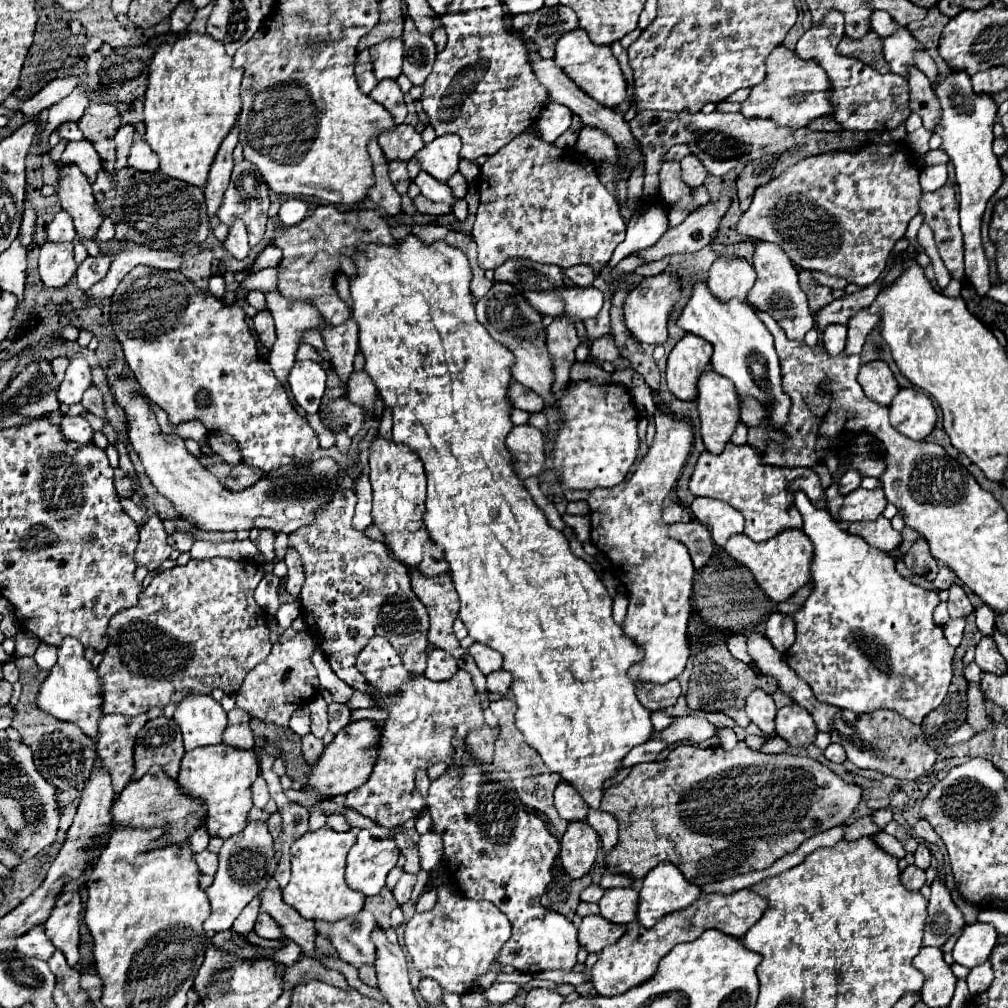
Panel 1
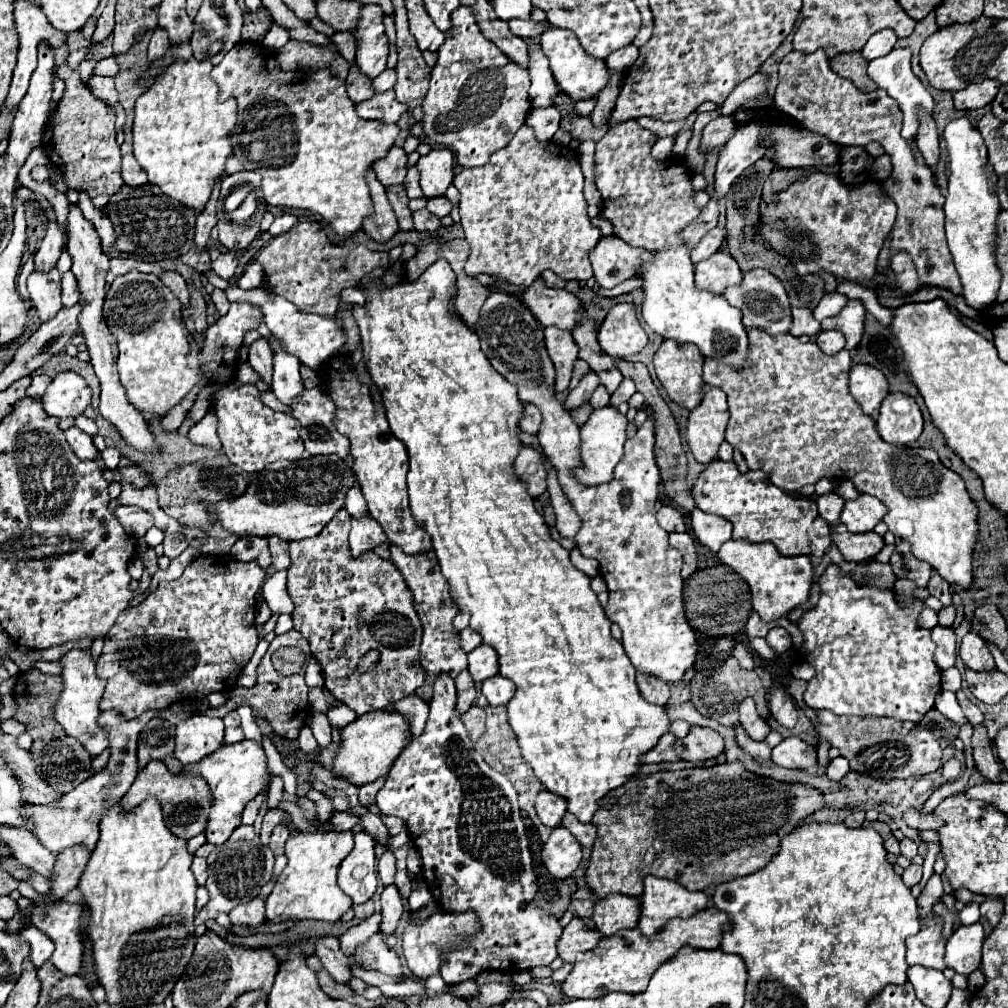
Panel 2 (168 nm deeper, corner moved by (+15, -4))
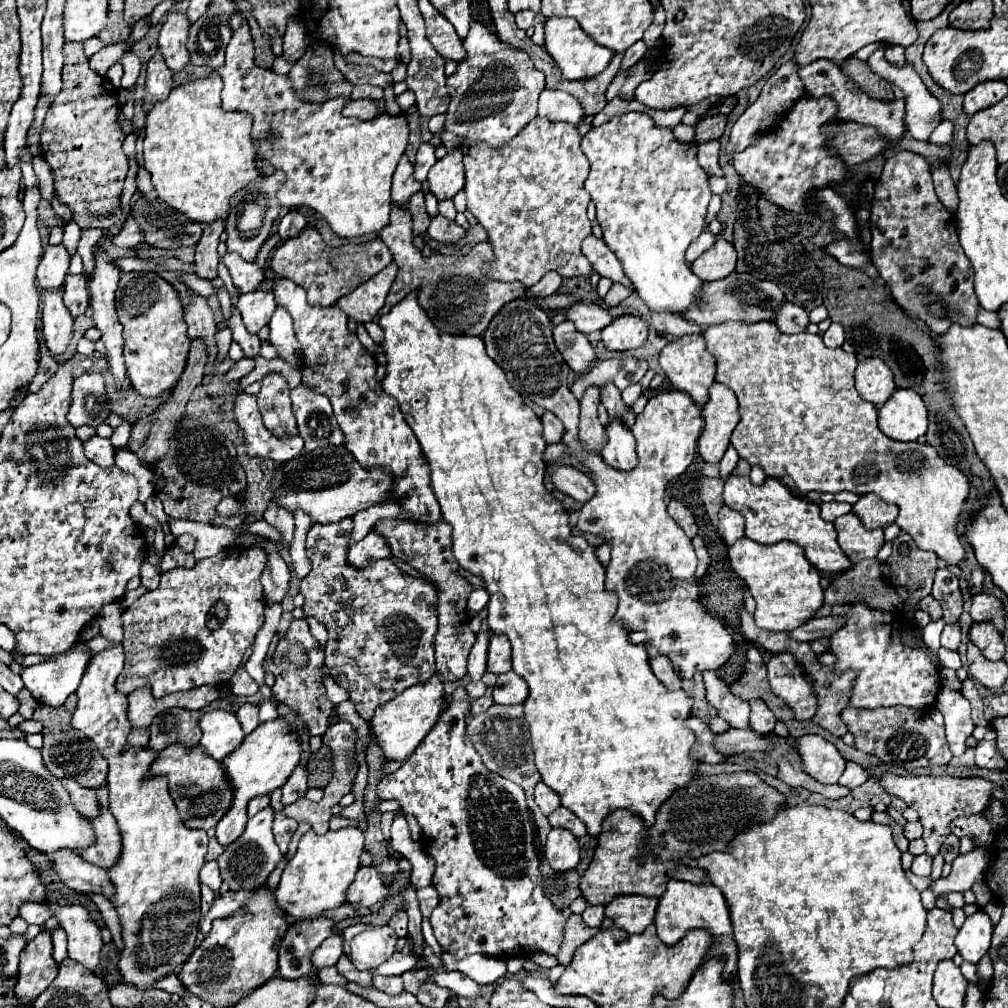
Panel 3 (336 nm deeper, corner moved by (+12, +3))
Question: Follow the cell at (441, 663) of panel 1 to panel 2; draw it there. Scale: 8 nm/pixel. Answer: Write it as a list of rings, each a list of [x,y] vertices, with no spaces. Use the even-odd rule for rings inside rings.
[[[441,674],[435,682],[435,694],[423,734],[413,738],[401,752],[387,774],[385,786],[375,798],[381,814],[393,814],[405,820],[411,844],[421,854],[421,874],[437,906],[441,906],[445,912],[471,910],[477,914],[481,924],[479,932],[471,936],[465,946],[459,946],[451,954],[441,954],[441,978],[447,984],[471,980],[483,970],[513,974],[519,970],[531,970],[535,966],[549,966],[557,958],[555,946],[563,930],[555,916],[533,906],[533,898],[537,894],[537,876],[533,870],[529,836],[521,818],[517,792],[505,774],[493,770],[489,764],[485,764],[483,756],[475,752],[455,704],[455,682],[447,674]]]

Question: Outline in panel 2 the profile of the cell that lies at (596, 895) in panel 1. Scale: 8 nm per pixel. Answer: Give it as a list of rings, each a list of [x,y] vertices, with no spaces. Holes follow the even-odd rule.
[[[577,900],[577,902],[571,902],[571,908],[575,910],[575,916],[579,916],[579,918],[591,918],[593,906],[595,906],[593,900]]]

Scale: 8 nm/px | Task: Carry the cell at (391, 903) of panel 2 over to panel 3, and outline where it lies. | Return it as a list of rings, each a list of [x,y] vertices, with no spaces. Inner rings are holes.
[[[398,911],[390,921],[388,921],[388,925],[396,931],[396,935],[398,937],[406,937],[406,925],[408,925],[408,917],[406,917],[406,913],[404,911]]]

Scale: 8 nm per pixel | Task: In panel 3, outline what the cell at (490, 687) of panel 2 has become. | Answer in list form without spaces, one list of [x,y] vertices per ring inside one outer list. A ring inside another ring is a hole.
[[[514,671],[498,675],[498,681],[494,685],[494,701],[500,705],[514,705],[514,703],[524,703],[528,697],[528,687],[526,681],[516,675]]]

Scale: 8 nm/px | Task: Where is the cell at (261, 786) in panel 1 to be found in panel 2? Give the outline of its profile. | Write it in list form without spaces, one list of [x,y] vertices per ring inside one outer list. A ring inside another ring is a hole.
[[[259,794],[257,798],[253,798],[253,802],[249,802],[249,806],[243,812],[243,824],[253,824],[255,822],[255,818],[259,814],[259,808],[265,802],[265,798],[267,798],[267,794]]]

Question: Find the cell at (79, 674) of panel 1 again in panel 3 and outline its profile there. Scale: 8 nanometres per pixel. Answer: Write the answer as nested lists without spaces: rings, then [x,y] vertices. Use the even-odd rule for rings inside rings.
[[[114,603],[104,607],[98,615],[100,635],[112,641],[112,647],[94,655],[92,663],[88,663],[88,671],[84,671],[76,691],[78,703],[72,715],[72,727],[90,737],[110,765],[110,811],[116,817],[122,835],[120,859],[116,865],[106,869],[114,885],[114,895],[110,901],[118,911],[124,943],[118,971],[124,983],[144,991],[158,979],[180,971],[194,951],[200,921],[198,871],[204,863],[208,835],[206,831],[192,831],[184,827],[164,777],[154,777],[142,783],[142,777],[156,755],[152,751],[144,751],[142,747],[126,747],[126,737],[132,731],[126,717],[128,699],[126,695],[116,693],[114,687],[124,665],[124,651],[120,645],[122,611],[124,607]]]

